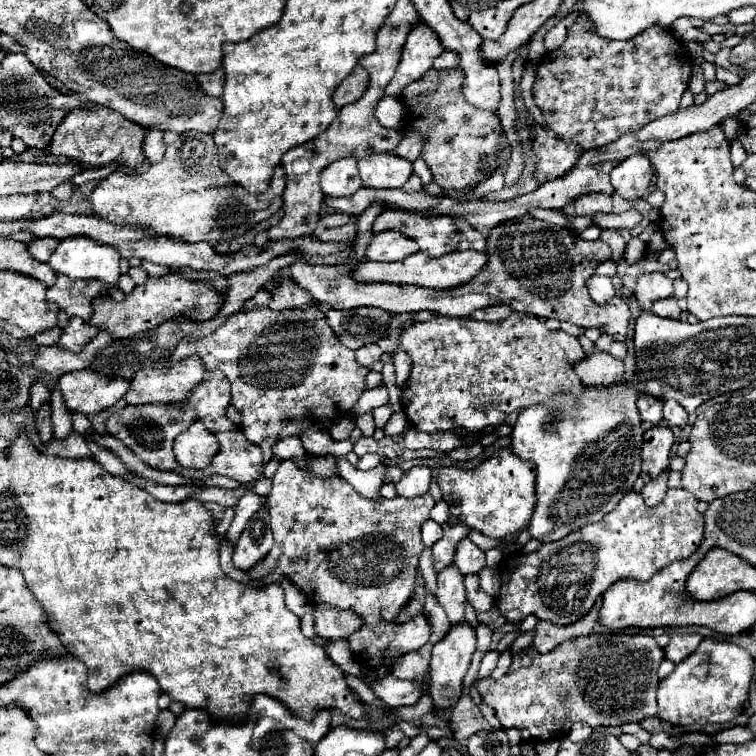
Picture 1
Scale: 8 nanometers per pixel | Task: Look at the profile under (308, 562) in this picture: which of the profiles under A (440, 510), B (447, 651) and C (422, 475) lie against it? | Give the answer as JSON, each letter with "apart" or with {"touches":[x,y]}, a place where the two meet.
{"A":{"touches":[430,510]},"B":"apart","C":{"touches":[411,497]}}

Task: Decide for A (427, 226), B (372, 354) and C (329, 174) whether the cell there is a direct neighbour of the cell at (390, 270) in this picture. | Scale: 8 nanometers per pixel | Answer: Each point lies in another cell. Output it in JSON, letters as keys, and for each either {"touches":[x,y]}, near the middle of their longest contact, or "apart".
{"A":{"touches":[436,257]},"B":"apart","C":"apart"}

